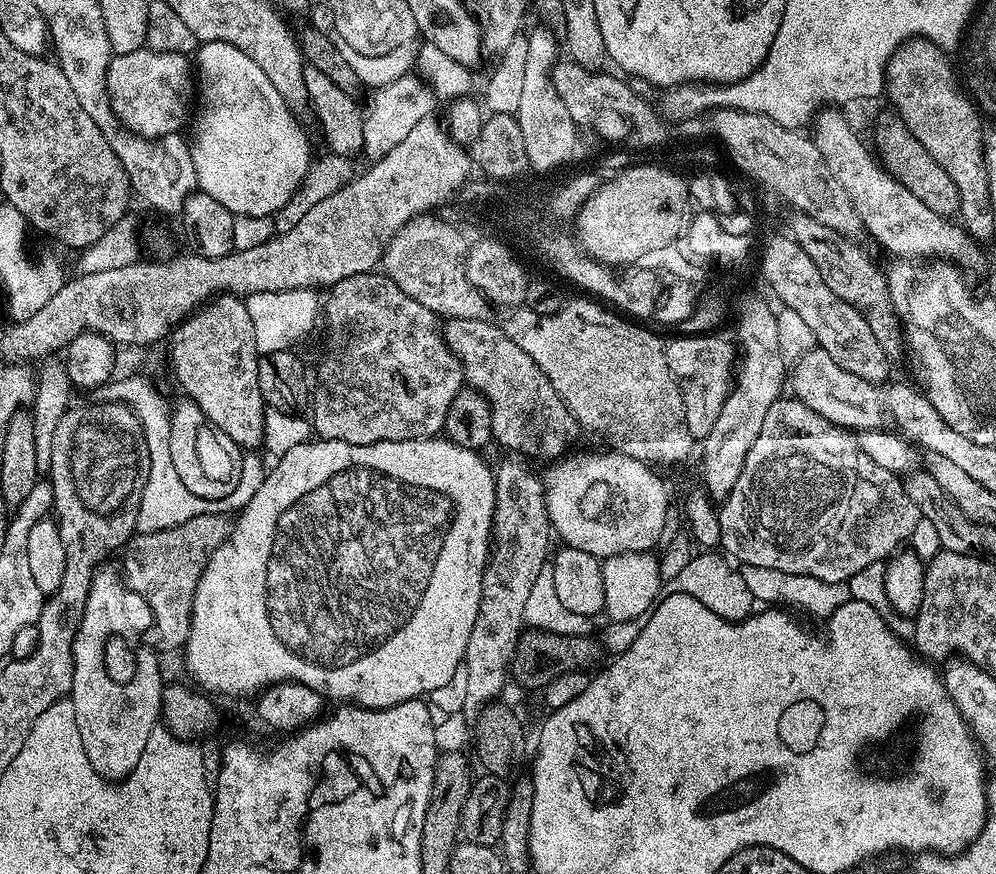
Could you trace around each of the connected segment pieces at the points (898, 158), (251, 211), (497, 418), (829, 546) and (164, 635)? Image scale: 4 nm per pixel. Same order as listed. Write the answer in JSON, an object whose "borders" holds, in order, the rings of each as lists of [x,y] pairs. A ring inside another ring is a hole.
{"borders":[[[[894,110],[887,111],[876,120],[877,147],[875,146],[875,149],[882,152],[880,156],[883,165],[901,184],[906,186],[906,190],[910,190],[910,194],[914,194],[914,198],[918,198],[918,202],[926,202],[930,210],[941,214],[955,213],[959,209],[960,199],[950,174],[946,174],[946,170],[942,170],[942,166],[938,166],[934,158],[930,158],[926,146],[922,146],[922,142],[918,142],[918,138],[910,134],[906,122],[902,122],[899,114]]],[[[226,42],[200,44],[194,53],[194,80],[198,85],[198,108],[200,104],[200,117],[196,120],[196,133],[190,136],[190,147],[192,149],[192,157],[194,158],[194,174],[196,175],[196,183],[199,191],[210,194],[210,198],[218,198],[218,202],[222,202],[222,206],[226,206],[226,210],[230,210],[233,217],[273,217],[280,208],[286,206],[286,202],[290,202],[292,195],[303,184],[308,176],[308,169],[314,159],[312,148],[308,145],[308,136],[300,129],[300,124],[296,121],[299,119],[286,106],[282,94],[278,94],[278,90],[274,90],[274,82],[270,82],[270,78],[266,78],[266,74],[262,71],[262,66],[258,66],[258,62],[254,62],[254,58],[250,58],[250,54],[242,54],[242,50],[238,50],[238,46],[230,46]]],[[[448,320],[442,328],[448,349],[460,360],[467,387],[478,390],[490,402],[493,441],[508,448],[504,450],[509,453],[555,462],[575,449],[576,439],[582,436],[580,423],[570,414],[558,390],[550,386],[550,378],[542,374],[538,362],[526,350],[514,346],[503,327],[495,328],[490,321]]],[[[781,398],[774,402],[774,406],[770,406],[770,410],[762,422],[762,434],[758,434],[758,438],[754,440],[754,446],[750,448],[750,454],[746,456],[746,462],[742,466],[742,474],[738,478],[738,482],[734,482],[734,490],[730,490],[730,494],[724,497],[719,505],[718,513],[721,524],[719,547],[723,551],[724,549],[728,551],[727,555],[733,561],[740,560],[741,565],[766,566],[770,571],[781,573],[785,577],[818,578],[827,584],[848,582],[852,575],[865,569],[869,564],[879,560],[887,561],[901,547],[899,544],[919,524],[922,524],[918,506],[914,506],[914,502],[910,502],[910,494],[906,494],[901,477],[895,476],[890,470],[882,470],[882,466],[878,466],[878,462],[874,462],[874,458],[870,458],[870,454],[866,454],[866,450],[862,450],[859,439],[849,429],[836,427],[826,418],[814,414],[814,410],[805,408],[803,402],[795,398]]],[[[207,512],[198,514],[198,518],[190,518],[184,524],[170,526],[166,530],[157,532],[142,532],[133,535],[123,549],[124,568],[122,575],[124,583],[130,590],[142,594],[146,602],[152,607],[152,627],[142,634],[147,644],[152,645],[153,652],[163,654],[163,652],[176,652],[185,647],[190,638],[192,630],[192,607],[194,606],[194,594],[198,590],[198,584],[202,574],[206,570],[212,556],[218,548],[228,540],[228,535],[232,533],[233,521],[227,520],[224,512]]]]}

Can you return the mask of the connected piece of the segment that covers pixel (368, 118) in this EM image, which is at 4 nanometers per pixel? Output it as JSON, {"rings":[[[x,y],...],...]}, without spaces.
{"rings":[[[409,74],[402,78],[394,78],[394,82],[386,82],[386,86],[371,89],[368,105],[362,108],[364,118],[364,147],[363,155],[379,158],[394,150],[418,122],[429,119],[438,105],[438,99],[431,90],[431,86],[416,74]]]}

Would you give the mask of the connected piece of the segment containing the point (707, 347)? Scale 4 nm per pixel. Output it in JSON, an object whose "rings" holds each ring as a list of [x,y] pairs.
{"rings":[[[720,334],[699,336],[677,335],[677,340],[665,343],[666,362],[684,395],[684,417],[693,438],[703,438],[714,430],[714,422],[726,402],[734,383],[734,369],[738,364],[738,352],[731,339],[723,340]]]}

